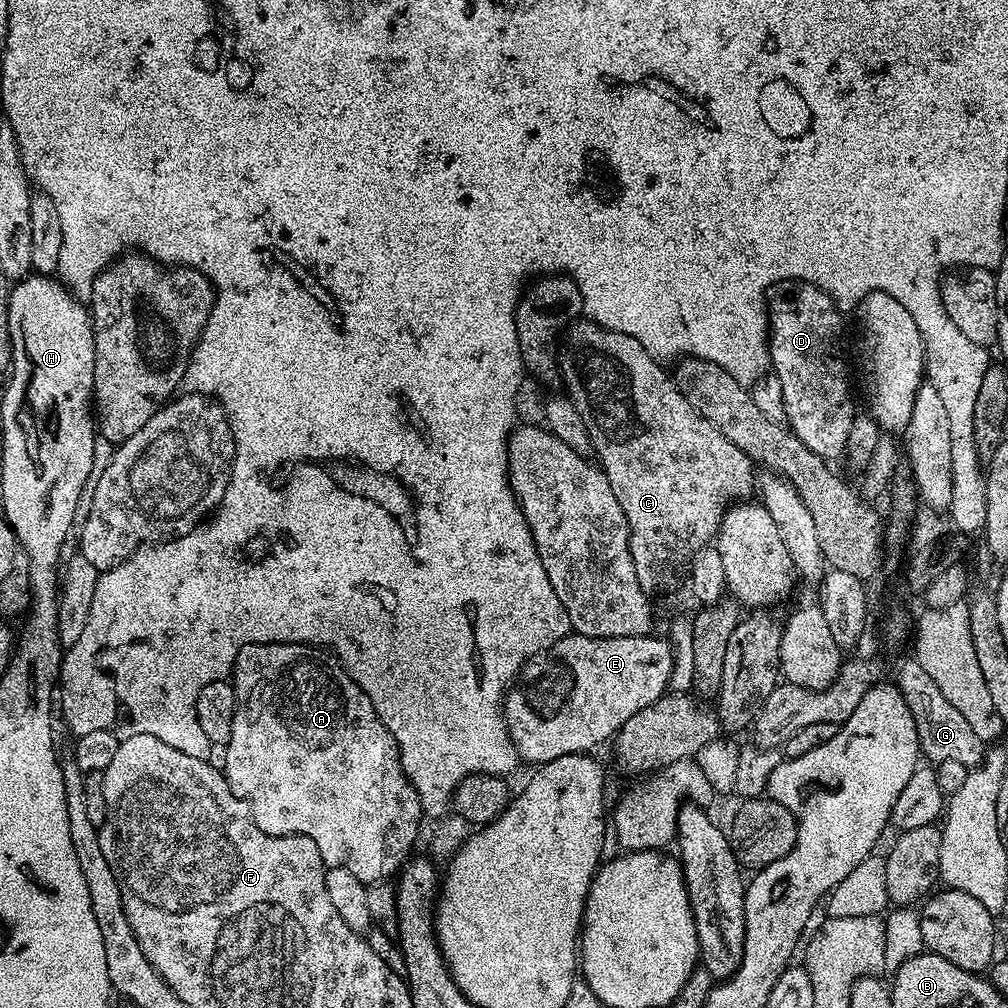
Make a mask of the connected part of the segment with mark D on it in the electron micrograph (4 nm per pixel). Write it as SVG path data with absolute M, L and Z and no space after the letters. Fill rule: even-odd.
M803 282L774 285L766 303L768 359L771 371L782 384L787 427L806 446L810 446L814 454L829 462L839 461L844 454L854 415L848 368L840 353L840 339L844 336L841 309L827 292Z

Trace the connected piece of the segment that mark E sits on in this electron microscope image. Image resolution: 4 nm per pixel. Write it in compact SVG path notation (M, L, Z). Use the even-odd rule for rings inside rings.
M565 634L561 640L553 640L548 647L541 651L540 655L532 657L527 664L520 670L518 679L509 687L502 705L504 720L508 723L508 733L516 747L516 755L521 761L529 760L532 766L539 766L546 762L554 762L554 758L562 758L563 756L579 756L581 754L591 753L592 748L596 748L599 744L604 744L613 739L619 732L622 725L630 722L630 718L634 718L634 714L638 714L638 710L646 710L646 706L650 706L654 702L658 702L669 691L671 682L671 672L674 666L672 646L667 639L659 640L656 634L647 636L623 636L622 638L610 638L603 640L602 638L594 638L593 636L582 636L579 634Z

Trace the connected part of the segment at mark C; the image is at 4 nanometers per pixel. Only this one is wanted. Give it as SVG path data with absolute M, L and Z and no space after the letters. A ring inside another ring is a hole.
M581 318L569 324L563 333L562 351L558 356L559 379L561 381L564 379L564 384L568 387L566 395L575 403L578 414L590 434L593 453L597 459L600 458L598 462L602 467L604 477L610 482L610 490L614 490L614 498L618 498L618 506L622 506L622 514L626 516L630 558L634 562L634 574L638 574L638 586L642 586L642 590L653 597L660 596L663 592L672 592L680 583L683 585L687 581L688 573L692 570L692 560L703 548L709 547L715 541L725 512L733 504L747 501L751 497L748 495L751 492L753 495L758 484L757 473L755 471L752 473L753 460L746 454L742 454L742 450L738 450L738 446L734 446L734 442L730 442L726 434L714 430L714 426L710 426L710 422L706 422L706 418L702 418L702 414L698 414L698 410L694 410L694 406L686 402L684 395L670 379L669 373L667 376L660 368L663 368L661 361L653 358L642 346L642 342L630 338L630 334L618 334L614 330L606 330L587 318Z

